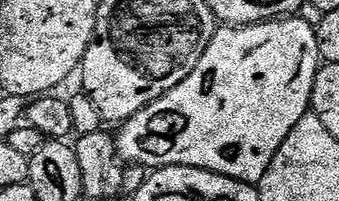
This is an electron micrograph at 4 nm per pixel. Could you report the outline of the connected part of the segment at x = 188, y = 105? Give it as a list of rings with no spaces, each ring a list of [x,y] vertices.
[[[303,16],[272,18],[269,22],[254,22],[251,26],[221,25],[214,37],[212,37],[212,42],[206,48],[202,60],[198,60],[198,68],[194,68],[194,72],[190,72],[188,79],[182,84],[175,86],[170,92],[166,92],[166,96],[154,100],[154,104],[142,108],[142,112],[138,112],[133,118],[129,118],[127,122],[119,127],[119,157],[125,163],[133,162],[136,166],[152,166],[148,168],[189,166],[190,168],[209,170],[239,182],[263,183],[264,177],[268,174],[270,164],[275,160],[276,154],[282,148],[282,144],[288,139],[293,128],[309,113],[312,104],[312,89],[316,83],[316,74],[320,70],[321,65],[322,59],[318,48],[316,26],[306,21]]]

